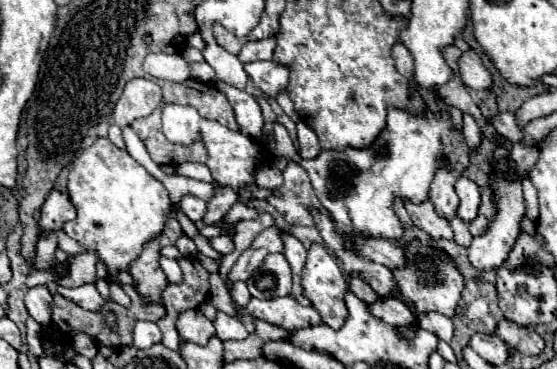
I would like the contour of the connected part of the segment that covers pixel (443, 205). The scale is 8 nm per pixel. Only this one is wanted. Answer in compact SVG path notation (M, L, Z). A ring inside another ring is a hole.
M440 164L440 172L436 172L434 182L432 182L432 192L430 192L430 202L434 204L434 210L438 216L452 220L456 216L460 198L454 190L454 182L458 180L456 172L448 172L444 164Z

